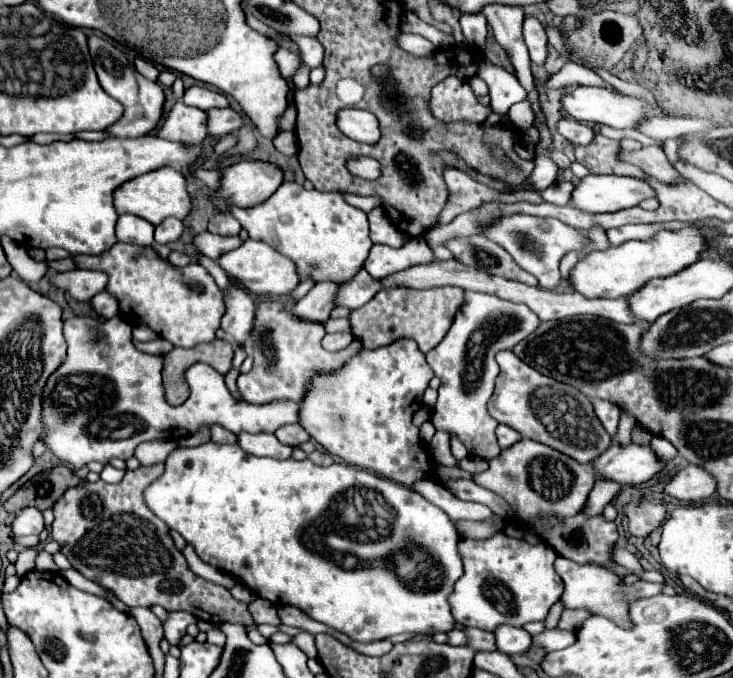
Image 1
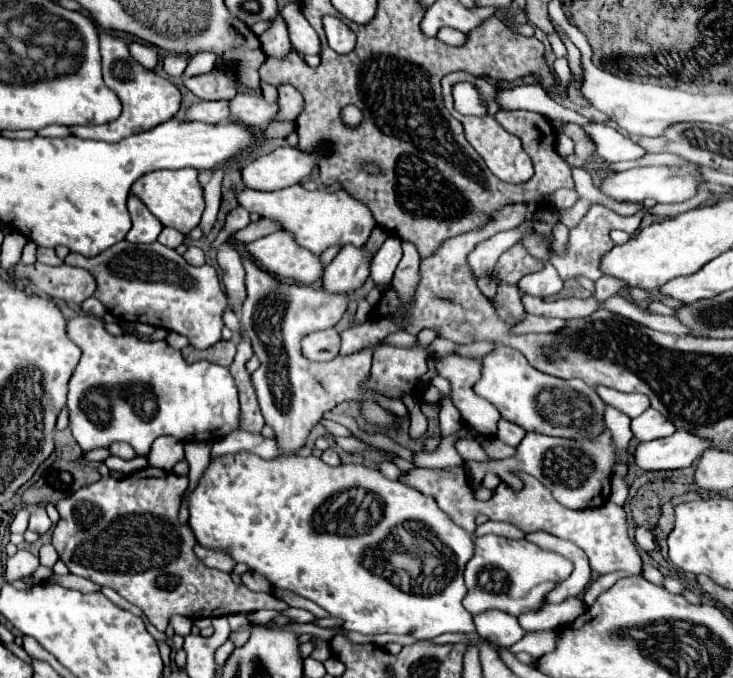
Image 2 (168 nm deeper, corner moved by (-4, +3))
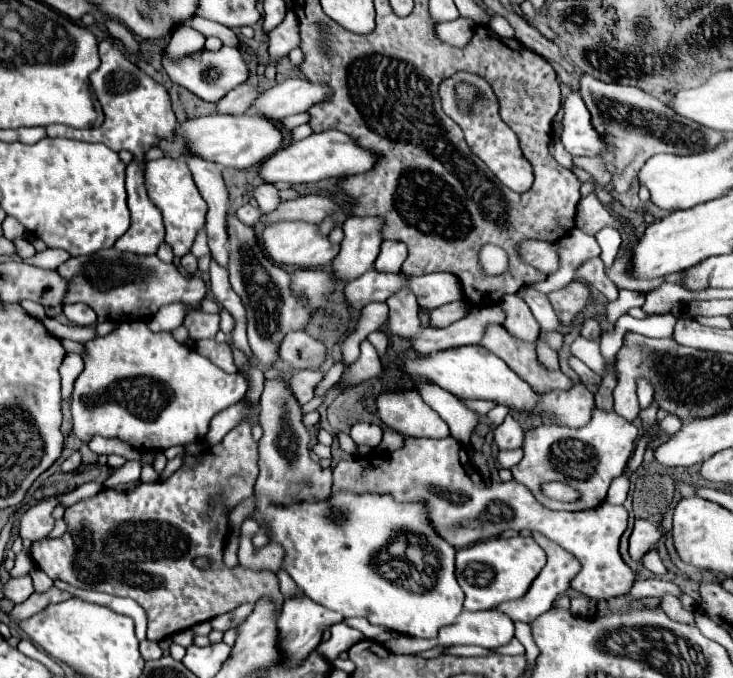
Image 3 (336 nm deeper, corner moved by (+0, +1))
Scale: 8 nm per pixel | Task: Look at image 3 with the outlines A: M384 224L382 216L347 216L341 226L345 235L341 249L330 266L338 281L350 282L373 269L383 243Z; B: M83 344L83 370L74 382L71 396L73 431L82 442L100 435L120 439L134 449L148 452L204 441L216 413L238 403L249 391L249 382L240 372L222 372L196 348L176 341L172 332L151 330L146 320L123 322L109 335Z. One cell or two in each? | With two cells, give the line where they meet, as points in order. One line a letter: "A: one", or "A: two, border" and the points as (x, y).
A: one
B: one

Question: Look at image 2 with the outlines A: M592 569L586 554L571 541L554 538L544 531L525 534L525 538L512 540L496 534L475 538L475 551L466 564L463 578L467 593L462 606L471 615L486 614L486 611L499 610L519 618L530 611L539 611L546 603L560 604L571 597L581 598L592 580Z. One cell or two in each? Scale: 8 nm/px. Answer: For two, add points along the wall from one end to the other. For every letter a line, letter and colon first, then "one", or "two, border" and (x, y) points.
A: two, border (525, 538), (542, 549), (564, 556), (572, 567), (569, 574), (546, 596), (547, 601)

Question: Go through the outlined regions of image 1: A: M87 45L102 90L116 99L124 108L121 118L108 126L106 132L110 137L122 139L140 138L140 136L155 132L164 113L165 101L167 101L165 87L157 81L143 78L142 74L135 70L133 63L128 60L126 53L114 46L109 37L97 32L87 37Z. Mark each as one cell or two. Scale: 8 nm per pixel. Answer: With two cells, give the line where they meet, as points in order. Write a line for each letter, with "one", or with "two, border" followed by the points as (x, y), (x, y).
A: one

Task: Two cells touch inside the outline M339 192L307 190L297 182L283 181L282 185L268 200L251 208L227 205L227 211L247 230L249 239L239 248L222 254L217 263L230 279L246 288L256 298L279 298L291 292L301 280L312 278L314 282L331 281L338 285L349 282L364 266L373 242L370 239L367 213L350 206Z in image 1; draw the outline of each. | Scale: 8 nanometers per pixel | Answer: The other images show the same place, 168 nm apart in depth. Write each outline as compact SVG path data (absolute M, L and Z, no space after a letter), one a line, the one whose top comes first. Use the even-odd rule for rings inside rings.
M283 181L282 185L268 200L251 208L239 208L227 205L227 211L247 230L249 239L262 241L278 250L279 254L290 258L296 266L300 280L312 278L314 282L331 281L338 285L349 282L364 266L373 242L370 239L367 213L360 208L350 206L339 192L319 192L307 190L297 182Z
M245 240L239 248L219 256L217 263L232 281L246 288L256 298L279 298L284 294L291 294L301 282L294 262L287 256L279 254L274 247L262 241Z

